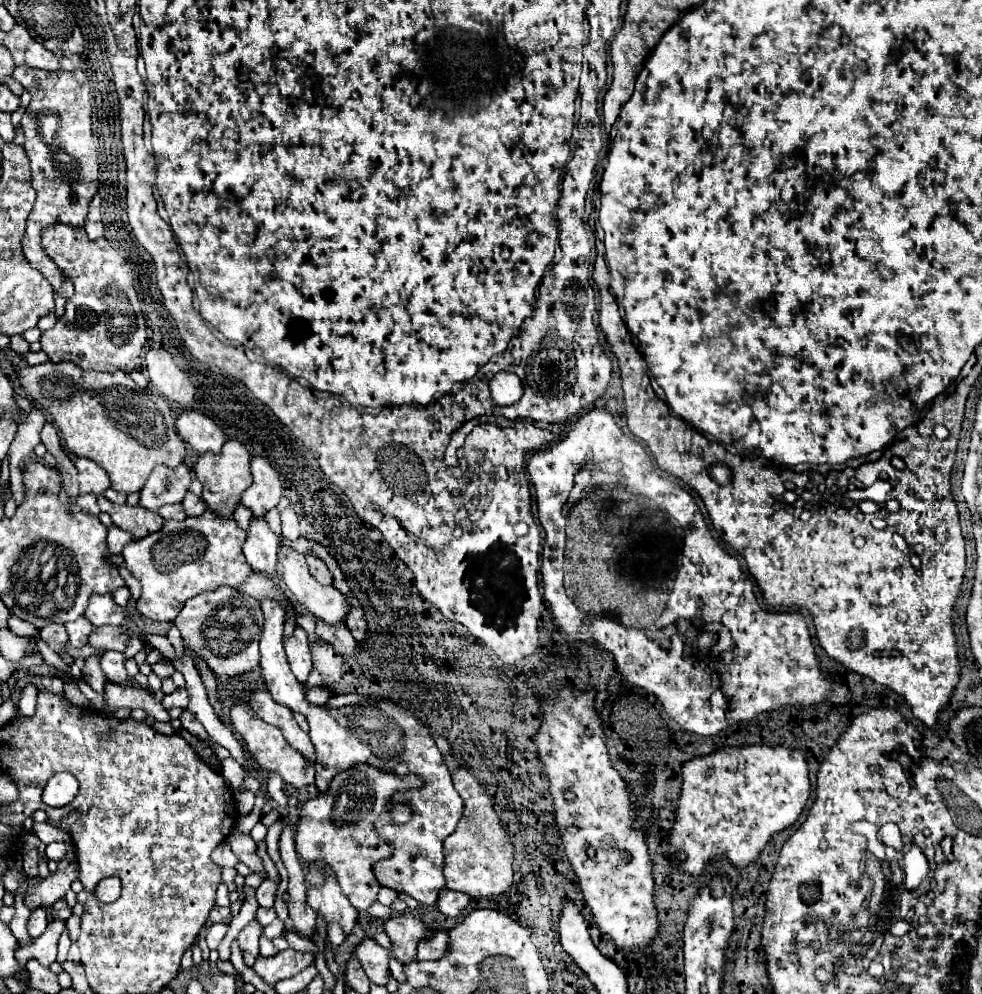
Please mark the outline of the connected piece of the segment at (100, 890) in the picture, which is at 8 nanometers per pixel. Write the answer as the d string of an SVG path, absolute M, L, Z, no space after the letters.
M108 877L108 879L102 879L98 883L98 887L94 889L94 895L104 901L104 903L112 903L120 897L120 879L118 877Z

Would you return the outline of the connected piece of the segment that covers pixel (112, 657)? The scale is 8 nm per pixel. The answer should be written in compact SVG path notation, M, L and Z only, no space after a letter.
M106 651L106 653L102 655L100 665L102 665L108 681L120 683L120 685L124 685L124 683L130 681L130 677L128 677L128 673L126 673L126 667L124 667L124 653Z

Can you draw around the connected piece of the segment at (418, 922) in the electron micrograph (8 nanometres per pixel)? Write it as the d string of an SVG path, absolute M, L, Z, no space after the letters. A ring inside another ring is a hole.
M396 915L384 921L384 931L392 943L392 957L402 965L418 961L416 947L422 939L430 937L426 923L414 915Z

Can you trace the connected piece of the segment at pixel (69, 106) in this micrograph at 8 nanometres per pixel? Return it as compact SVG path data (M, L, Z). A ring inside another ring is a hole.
M18 65L14 69L14 79L20 81L24 89L32 95L32 105L26 109L22 117L22 131L26 135L24 149L32 167L32 187L38 191L36 203L28 215L22 251L28 263L50 281L54 291L58 291L64 299L70 299L74 291L72 281L64 279L56 263L40 249L40 233L44 231L44 227L50 227L52 223L72 225L72 211L76 207L84 207L86 199L92 201L102 183L100 167L96 167L96 157L100 157L100 151L96 151L96 125L92 123L90 115L94 105L92 75L84 77L80 69L76 69L74 73L64 69L50 73L42 69L32 69L28 65ZM58 107L60 111L56 111ZM64 151L76 163L64 163Z

